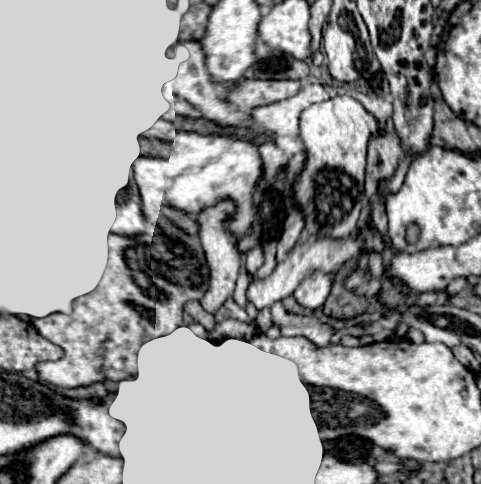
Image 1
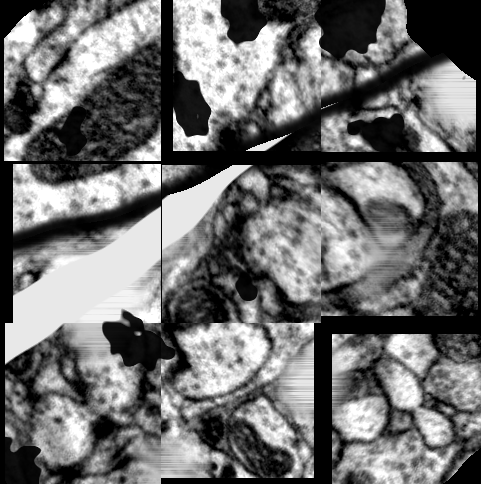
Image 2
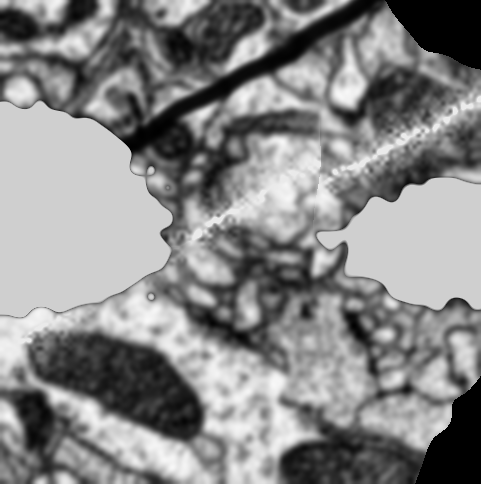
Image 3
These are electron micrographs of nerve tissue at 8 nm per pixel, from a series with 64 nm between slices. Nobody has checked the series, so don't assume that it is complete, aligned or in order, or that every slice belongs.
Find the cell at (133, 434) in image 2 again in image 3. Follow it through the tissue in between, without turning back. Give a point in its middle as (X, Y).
(58, 81)

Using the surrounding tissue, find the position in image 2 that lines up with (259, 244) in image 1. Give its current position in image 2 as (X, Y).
(237, 230)

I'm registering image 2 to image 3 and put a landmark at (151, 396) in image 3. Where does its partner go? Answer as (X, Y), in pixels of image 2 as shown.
(131, 95)

